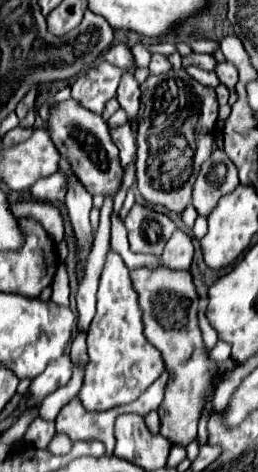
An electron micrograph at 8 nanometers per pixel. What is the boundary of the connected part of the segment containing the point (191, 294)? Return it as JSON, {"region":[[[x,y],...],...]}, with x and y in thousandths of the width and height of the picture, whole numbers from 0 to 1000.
{"region":[[[554,566],[508,574],[508,595],[523,604],[523,617],[539,621],[562,714],[585,731],[601,731],[624,744],[655,790],[640,845],[632,858],[616,862],[624,922],[647,926],[663,939],[733,943],[764,926],[779,871],[818,828],[849,816],[864,794],[895,790],[919,778],[919,769],[903,761],[880,761],[872,769],[818,765],[810,739],[779,718],[764,684],[771,625],[733,574],[678,574],[655,566],[609,566],[609,570]]]}

